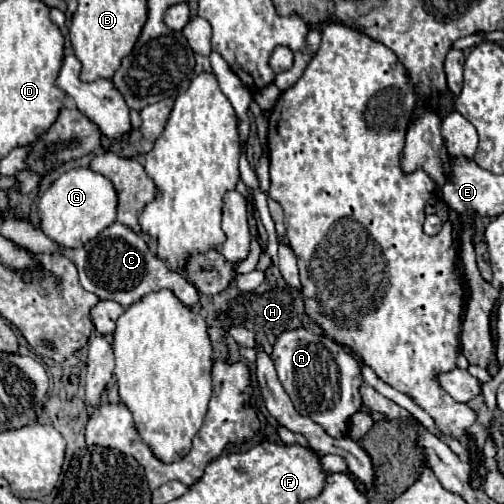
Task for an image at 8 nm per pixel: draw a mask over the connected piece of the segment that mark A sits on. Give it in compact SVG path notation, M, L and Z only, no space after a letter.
M292 329L278 335L272 347L272 361L284 391L294 403L294 409L322 425L330 437L344 437L348 433L350 417L362 409L362 397L358 391L362 385L362 373L356 359L320 333Z

